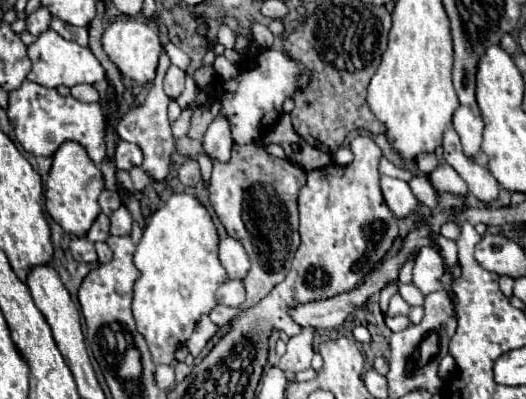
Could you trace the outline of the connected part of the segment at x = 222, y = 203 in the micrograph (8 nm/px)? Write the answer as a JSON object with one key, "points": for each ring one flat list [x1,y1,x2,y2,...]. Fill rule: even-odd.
{"points":[[233,145,229,163,213,161,213,175,209,183,211,207,219,221,227,229,227,235,241,241,245,247,251,269,243,280,246,298,239,307,215,305,209,313,211,321,225,325,241,311,255,307,263,297,279,285,289,269,295,251,299,249,299,215,297,215,297,193,305,185,305,171,287,159,269,155,259,145]]}

